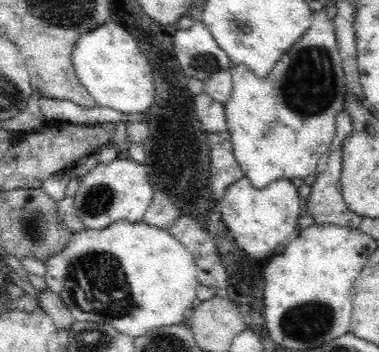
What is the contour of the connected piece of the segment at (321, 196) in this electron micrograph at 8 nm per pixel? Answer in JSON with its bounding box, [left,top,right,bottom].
[306,111,361,229]

